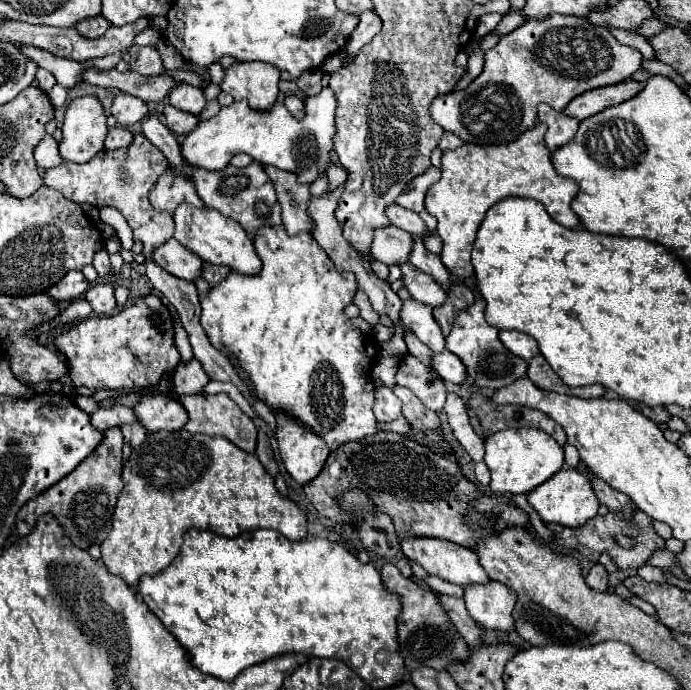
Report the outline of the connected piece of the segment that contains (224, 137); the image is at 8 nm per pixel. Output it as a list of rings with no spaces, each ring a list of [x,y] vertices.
[[[328,86],[322,88],[320,94],[304,98],[304,118],[300,120],[294,118],[282,102],[274,102],[270,110],[260,112],[252,110],[246,100],[238,100],[230,106],[224,106],[214,118],[198,122],[198,126],[186,136],[186,142],[182,144],[182,156],[192,166],[222,170],[238,152],[246,152],[252,158],[256,154],[258,162],[292,172],[302,184],[312,184],[318,176],[326,174],[328,166],[332,164],[330,154],[334,150],[332,138],[336,106],[338,102]]]

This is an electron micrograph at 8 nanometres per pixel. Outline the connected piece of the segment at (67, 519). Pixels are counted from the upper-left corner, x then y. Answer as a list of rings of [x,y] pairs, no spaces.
[[[120,428],[106,430],[106,438],[102,444],[82,462],[78,468],[74,468],[68,476],[64,476],[60,482],[32,498],[22,506],[22,510],[16,516],[16,528],[20,536],[26,536],[34,526],[38,516],[50,512],[58,518],[60,526],[66,530],[66,534],[72,538],[72,542],[80,548],[90,548],[92,542],[102,542],[110,528],[112,528],[112,514],[118,500],[118,494],[122,490],[122,432]]]

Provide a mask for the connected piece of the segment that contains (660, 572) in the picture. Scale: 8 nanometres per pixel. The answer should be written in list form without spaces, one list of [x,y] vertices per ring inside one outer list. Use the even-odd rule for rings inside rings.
[[[643,565],[638,569],[638,575],[647,582],[656,582],[659,584],[667,583],[667,578],[664,575],[664,570],[651,565]]]

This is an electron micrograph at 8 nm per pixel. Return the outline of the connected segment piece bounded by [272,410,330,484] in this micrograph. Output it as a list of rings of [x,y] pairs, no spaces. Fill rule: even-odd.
[[[276,410],[272,412],[276,416],[276,438],[280,456],[288,474],[298,484],[314,480],[320,474],[330,448],[326,446],[326,442],[322,442],[322,438],[318,438],[318,434],[306,430],[302,422],[294,422],[290,414],[278,414]]]

